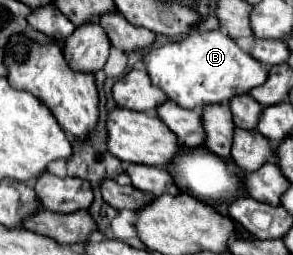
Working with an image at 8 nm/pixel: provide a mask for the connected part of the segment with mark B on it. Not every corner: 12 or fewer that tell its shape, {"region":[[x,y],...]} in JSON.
{"region":[[223,30],[147,50],[165,96],[189,110],[267,78]]}

